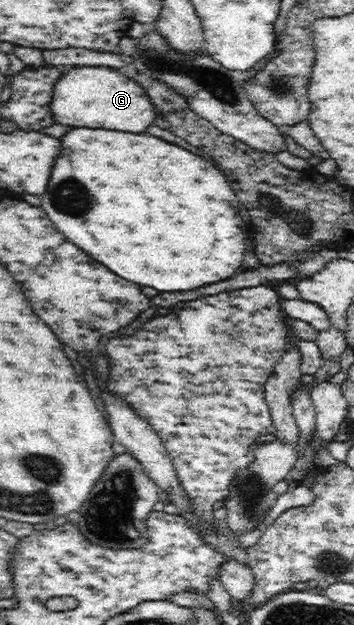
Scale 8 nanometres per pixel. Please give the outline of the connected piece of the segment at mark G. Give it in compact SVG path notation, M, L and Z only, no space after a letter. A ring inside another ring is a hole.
M83 66L64 70L62 76L54 86L53 97L50 103L51 113L56 123L76 128L108 128L108 130L122 130L122 132L146 132L148 126L154 124L158 112L154 112L154 105L146 95L144 88L130 80L128 76L117 69L106 66Z

